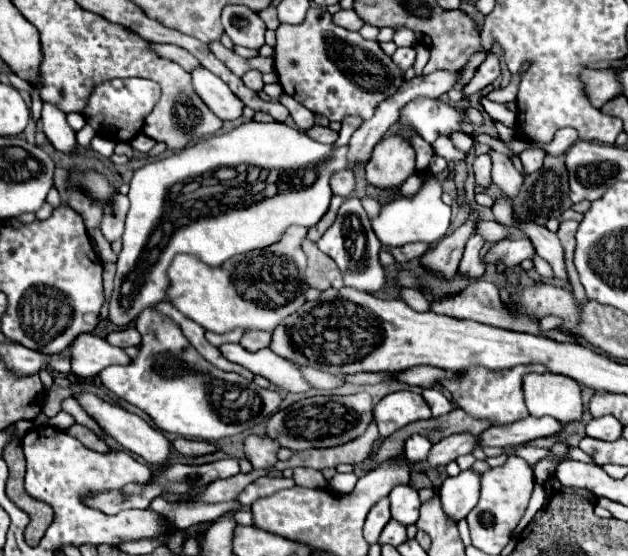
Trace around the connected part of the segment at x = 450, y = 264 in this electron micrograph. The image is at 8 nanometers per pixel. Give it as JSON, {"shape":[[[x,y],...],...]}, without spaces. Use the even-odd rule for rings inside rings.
{"shape":[[[464,160],[454,162],[454,182],[458,186],[458,204],[460,204],[460,208],[468,210],[466,222],[458,230],[454,230],[454,234],[444,236],[434,250],[430,250],[430,252],[426,252],[426,256],[422,256],[424,266],[428,266],[432,272],[442,274],[446,278],[452,278],[456,274],[460,260],[462,260],[462,254],[464,254],[466,240],[476,232],[476,226],[480,222],[478,206],[474,202],[466,200],[464,183],[467,177],[466,162]]]}

